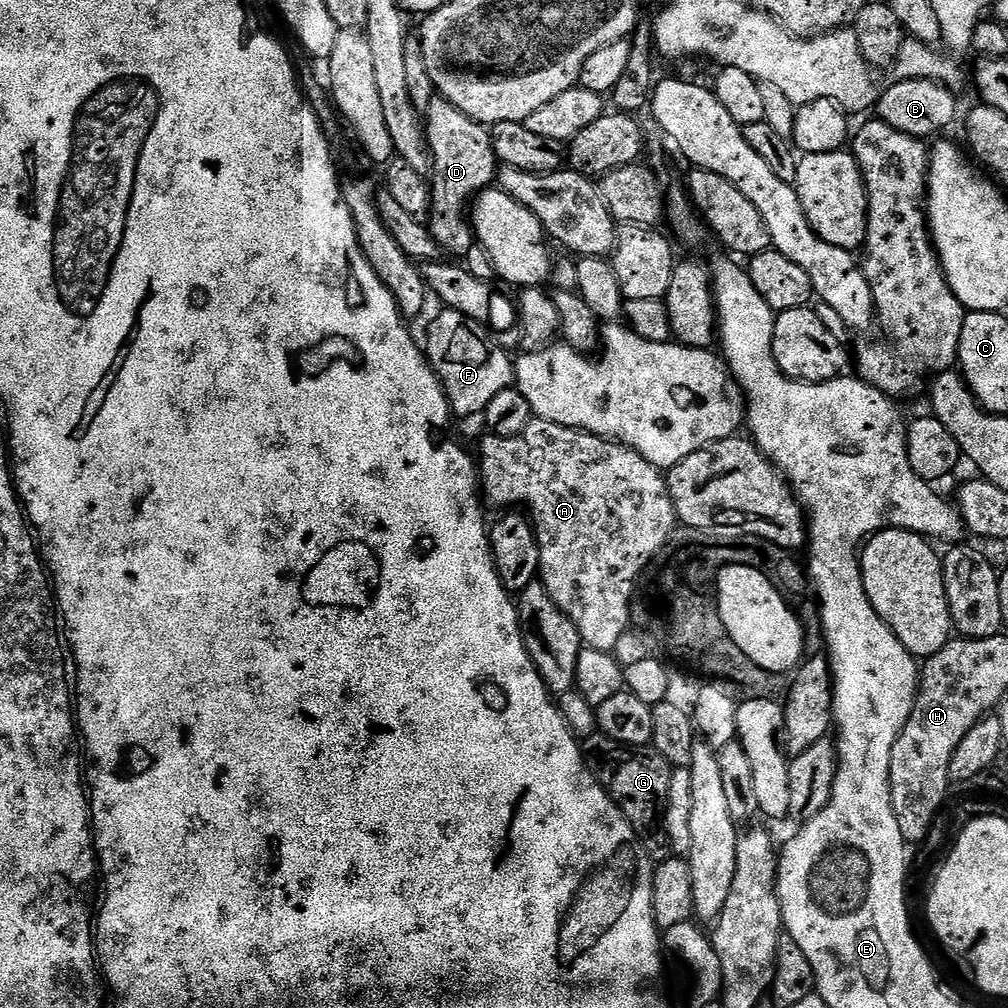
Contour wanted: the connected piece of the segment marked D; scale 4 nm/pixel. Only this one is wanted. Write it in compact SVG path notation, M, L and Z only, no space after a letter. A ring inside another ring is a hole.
M436 94L433 95L432 101L430 102L426 111L422 114L424 121L424 136L428 139L428 155L430 157L430 187L432 193L430 194L430 210L428 211L427 226L430 230L430 234L434 238L434 242L440 247L441 253L447 254L452 258L463 258L468 251L471 250L472 245L477 243L475 232L472 231L472 222L470 219L470 205L475 201L476 197L484 191L485 188L493 187L494 181L498 176L498 161L494 154L494 146L492 145L492 133L485 125L477 122L474 118L470 118L466 114L462 114L462 110L455 108L450 102L446 102L443 98Z

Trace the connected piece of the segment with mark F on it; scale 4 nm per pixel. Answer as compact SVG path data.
M444 308L433 318L428 328L428 337L422 340L428 364L432 367L432 373L440 379L453 417L479 417L486 410L490 398L498 394L498 390L513 387L513 357L508 357L488 337L487 330L481 321L466 318L466 314L458 314L453 308Z

